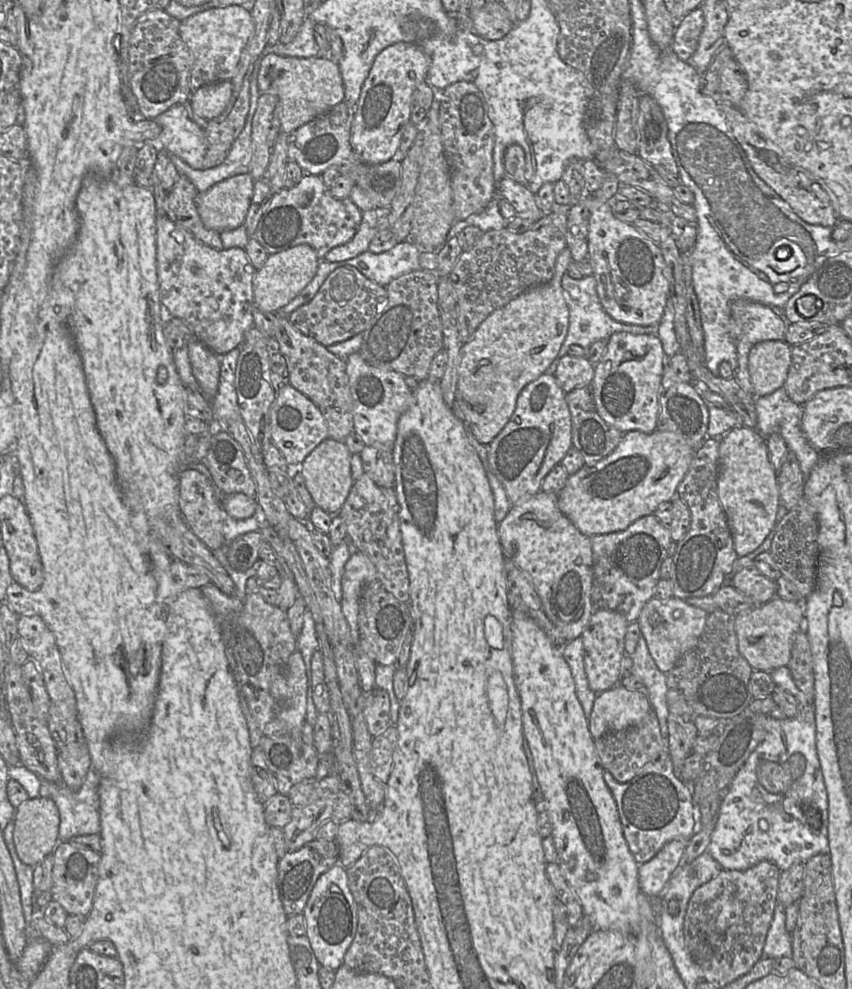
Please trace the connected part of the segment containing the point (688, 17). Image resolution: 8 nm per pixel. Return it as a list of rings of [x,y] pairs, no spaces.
[[[701,7],[692,10],[677,22],[672,49],[680,60],[690,61],[697,48],[703,25],[704,15]]]

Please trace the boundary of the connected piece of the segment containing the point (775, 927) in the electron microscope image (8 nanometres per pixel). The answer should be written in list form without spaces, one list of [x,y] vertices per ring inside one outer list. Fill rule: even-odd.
[[[778,902],[776,904],[773,919],[767,933],[765,945],[763,947],[763,957],[792,958],[792,934],[785,926],[784,909]]]

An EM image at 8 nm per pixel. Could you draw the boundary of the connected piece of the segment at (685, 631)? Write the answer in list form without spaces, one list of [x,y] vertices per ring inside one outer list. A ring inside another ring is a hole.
[[[675,596],[668,599],[653,597],[643,606],[637,623],[653,660],[662,672],[667,673],[672,670],[679,659],[697,644],[707,616],[708,613],[703,609]]]

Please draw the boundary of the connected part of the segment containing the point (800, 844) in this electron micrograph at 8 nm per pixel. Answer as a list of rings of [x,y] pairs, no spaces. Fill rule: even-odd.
[[[783,666],[772,670],[770,672],[770,676],[772,677],[776,686],[781,687],[797,699],[798,703],[800,704],[801,710],[800,713],[794,718],[786,717],[783,719],[776,719],[770,715],[766,715],[766,719],[763,725],[763,738],[758,743],[755,750],[750,754],[743,766],[736,773],[729,786],[723,793],[716,825],[712,832],[707,851],[720,864],[722,869],[725,870],[746,870],[756,865],[757,863],[766,860],[775,864],[780,871],[783,871],[795,864],[805,864],[808,859],[817,854],[829,854],[828,796],[816,750],[816,729],[813,706],[806,700],[805,695],[795,685],[788,666]]]

